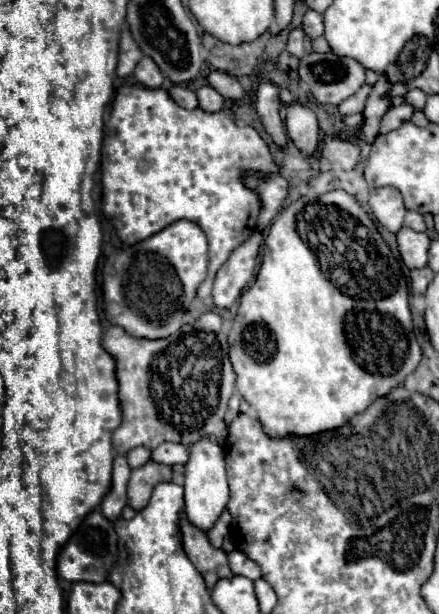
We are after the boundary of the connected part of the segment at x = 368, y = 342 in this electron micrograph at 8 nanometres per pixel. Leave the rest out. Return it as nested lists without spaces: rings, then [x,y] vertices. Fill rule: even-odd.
[[[351,194],[329,196],[329,204],[337,204],[337,208],[319,204],[317,198],[305,204],[305,198],[301,198],[287,206],[271,224],[257,280],[241,296],[229,332],[229,358],[237,372],[237,392],[255,408],[257,420],[261,420],[263,432],[271,440],[281,440],[281,436],[313,436],[349,424],[373,400],[387,396],[403,384],[421,360],[407,302],[407,282],[399,262]],[[311,204],[319,206],[319,210],[309,214],[309,240],[305,242],[317,244],[317,256],[297,234],[297,228],[301,228],[297,214],[301,214],[301,208],[305,212]]]

